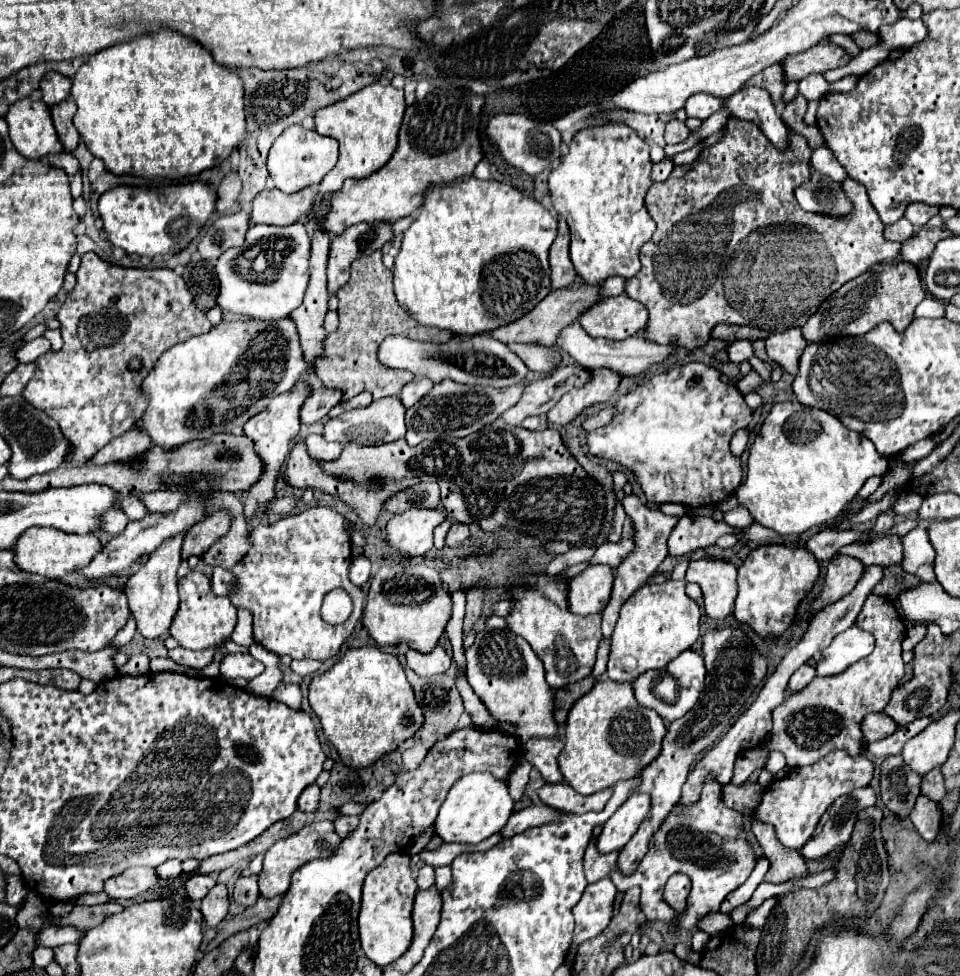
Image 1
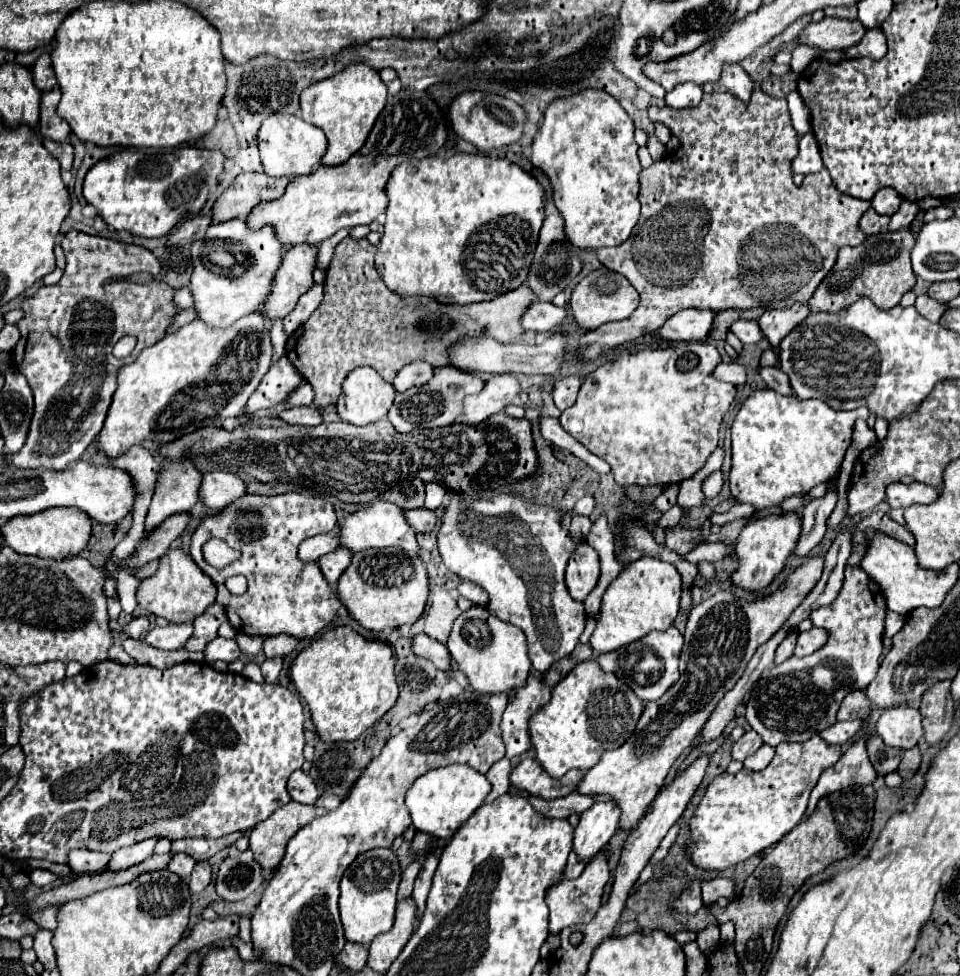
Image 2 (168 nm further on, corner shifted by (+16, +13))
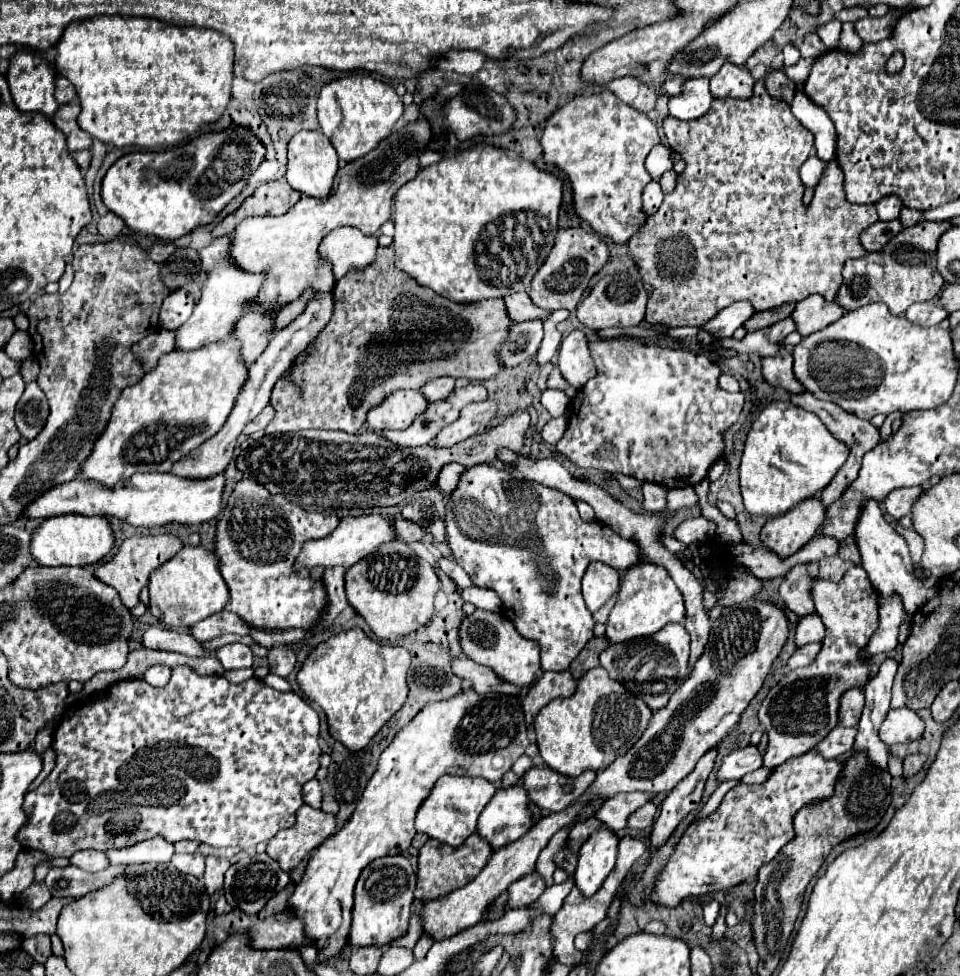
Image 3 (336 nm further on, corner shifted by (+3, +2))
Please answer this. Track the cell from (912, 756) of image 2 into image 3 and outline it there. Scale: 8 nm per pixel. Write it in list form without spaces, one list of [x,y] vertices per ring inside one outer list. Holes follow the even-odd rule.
[[[915,754],[915,756],[905,758],[905,760],[903,760],[903,772],[905,772],[905,778],[915,776],[915,774],[923,768],[925,760],[927,760],[927,756],[923,756],[923,754]]]

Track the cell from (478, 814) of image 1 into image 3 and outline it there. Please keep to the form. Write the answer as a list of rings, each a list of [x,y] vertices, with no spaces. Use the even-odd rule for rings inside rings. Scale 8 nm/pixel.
[[[441,776],[431,794],[425,798],[421,808],[415,816],[415,828],[417,832],[427,834],[429,838],[435,838],[439,842],[445,842],[453,848],[461,846],[465,838],[469,838],[477,828],[477,818],[483,812],[483,808],[489,804],[489,798],[497,792],[495,784],[491,784],[485,778],[469,778],[469,776]]]

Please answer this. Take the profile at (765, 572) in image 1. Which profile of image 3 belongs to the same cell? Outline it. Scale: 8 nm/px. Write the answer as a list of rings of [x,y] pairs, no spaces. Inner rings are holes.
[[[811,498],[809,502],[797,504],[797,508],[787,514],[771,518],[761,530],[761,542],[767,550],[785,560],[817,536],[823,518],[825,508],[821,506],[821,500]]]

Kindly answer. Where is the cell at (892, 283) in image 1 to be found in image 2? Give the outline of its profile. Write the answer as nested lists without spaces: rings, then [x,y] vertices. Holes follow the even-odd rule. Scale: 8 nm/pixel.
[[[910,227],[904,231],[882,231],[866,237],[858,247],[842,247],[832,271],[824,277],[812,299],[806,303],[812,311],[838,311],[860,297],[870,297],[876,307],[892,309],[900,303],[902,295],[916,285],[916,273],[912,271],[910,251],[914,247],[914,235]]]

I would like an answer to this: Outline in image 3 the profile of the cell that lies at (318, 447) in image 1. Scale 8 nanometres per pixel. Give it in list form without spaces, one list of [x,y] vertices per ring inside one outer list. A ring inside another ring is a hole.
[[[379,248],[377,258],[369,266],[361,270],[349,270],[349,274],[337,280],[333,288],[335,306],[329,324],[307,346],[305,354],[301,354],[291,366],[291,382],[279,380],[273,388],[271,404],[275,408],[275,418],[265,428],[267,434],[285,434],[305,428],[343,430],[357,434],[357,430],[365,424],[367,410],[393,390],[419,390],[419,386],[423,386],[429,378],[437,376],[463,376],[471,382],[489,380],[505,368],[503,360],[499,358],[499,348],[509,338],[513,322],[507,314],[503,298],[489,298],[485,302],[465,306],[459,302],[449,302],[441,296],[431,296],[429,288],[417,286],[413,278],[401,274],[393,266],[393,258],[393,248]]]

